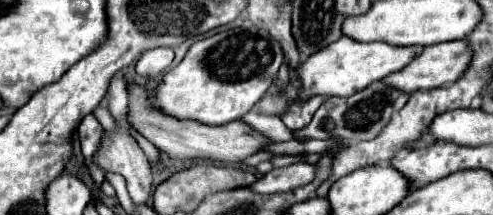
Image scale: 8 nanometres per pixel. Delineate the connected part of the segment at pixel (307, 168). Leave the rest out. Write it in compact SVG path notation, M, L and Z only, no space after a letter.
M296 163L290 167L282 169L272 169L270 173L262 175L256 183L250 185L252 191L258 191L260 195L270 195L270 193L284 193L290 189L304 187L312 183L316 175L316 167L308 163Z

